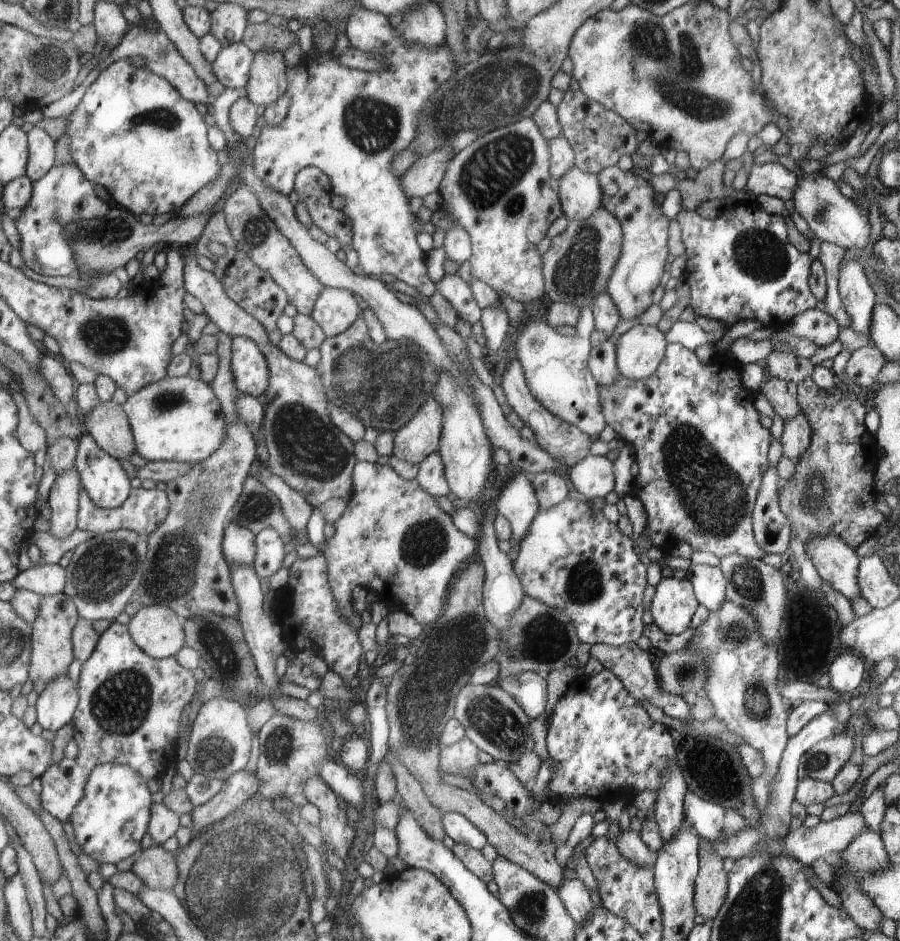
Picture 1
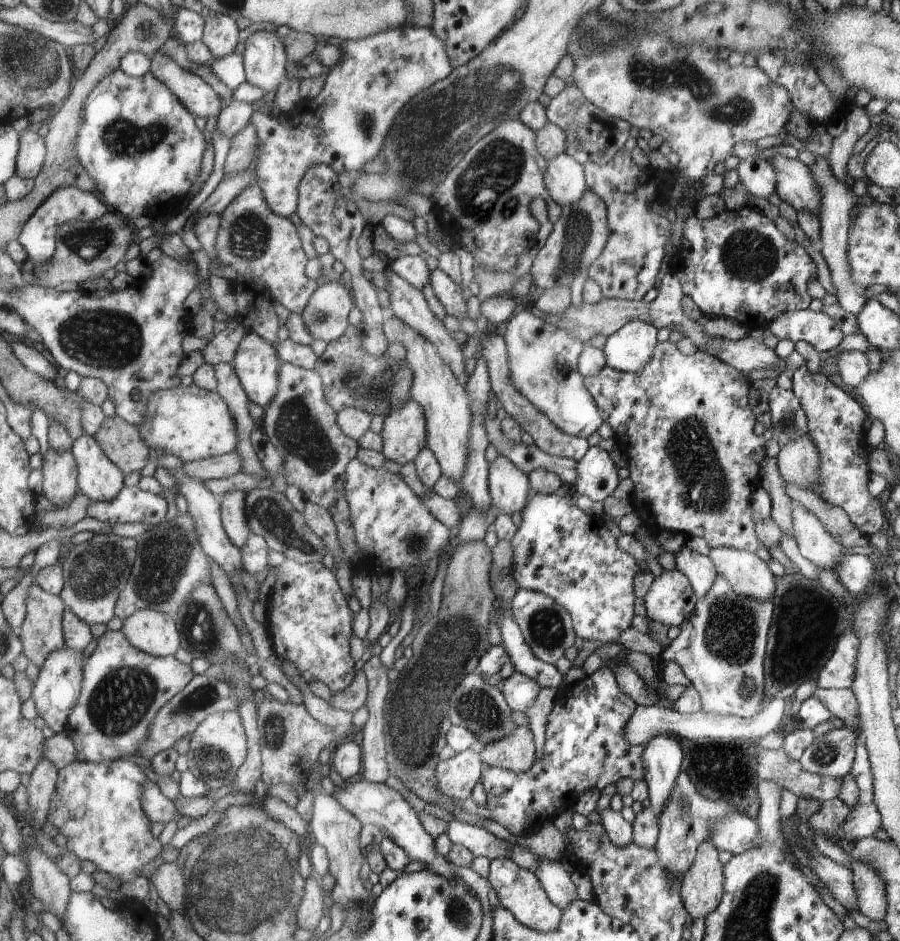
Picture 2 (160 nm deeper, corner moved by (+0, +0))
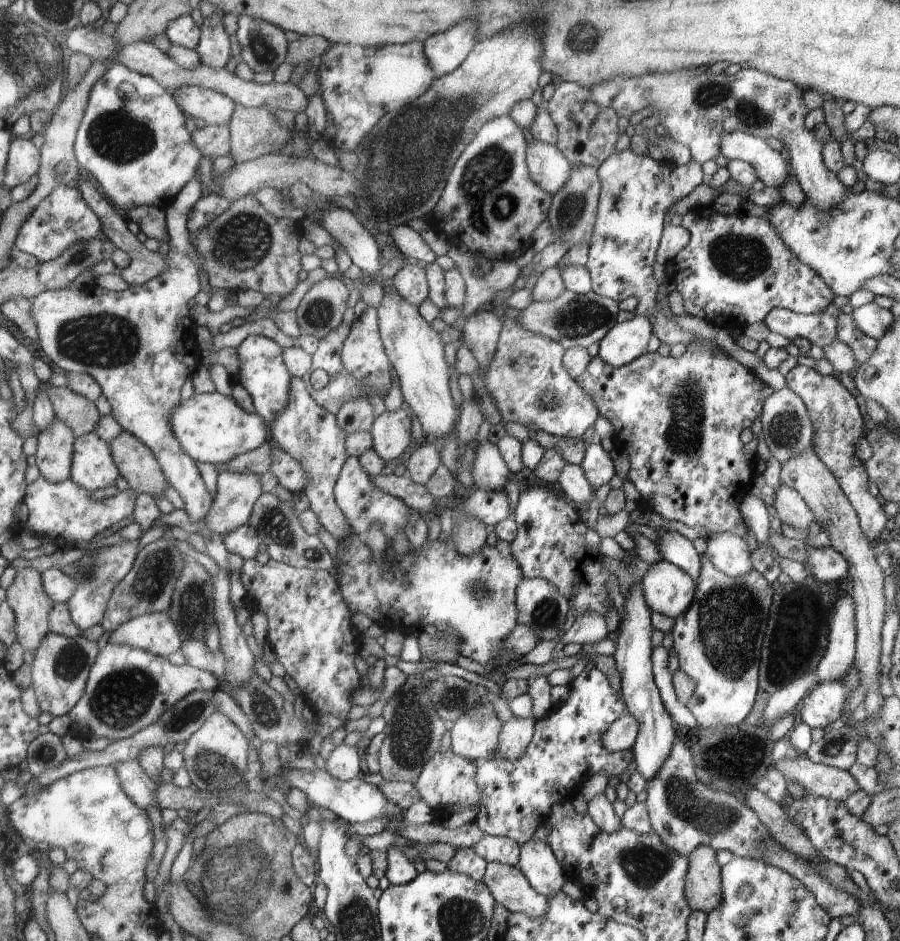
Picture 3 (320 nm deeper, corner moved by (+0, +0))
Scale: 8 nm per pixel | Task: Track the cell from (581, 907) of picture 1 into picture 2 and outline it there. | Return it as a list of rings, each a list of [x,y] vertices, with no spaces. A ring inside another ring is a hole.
[[[541,858],[534,874],[540,886],[544,888],[544,892],[548,894],[550,901],[560,910],[566,910],[578,898],[577,888],[572,882],[571,874],[566,872],[562,861],[554,862],[548,858]]]

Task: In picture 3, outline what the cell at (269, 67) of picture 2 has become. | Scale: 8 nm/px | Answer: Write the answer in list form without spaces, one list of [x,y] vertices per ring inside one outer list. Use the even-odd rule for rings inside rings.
[[[240,15],[235,35],[236,40],[241,45],[240,59],[246,61],[254,72],[274,71],[286,61],[289,42],[284,37],[284,31],[280,27],[274,26],[258,17]]]

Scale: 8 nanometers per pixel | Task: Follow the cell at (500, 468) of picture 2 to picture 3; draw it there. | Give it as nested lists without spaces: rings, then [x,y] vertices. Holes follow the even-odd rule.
[[[482,421],[473,447],[476,448],[471,474],[476,486],[484,490],[504,490],[509,481],[509,468],[502,458],[497,445],[488,441],[490,424]]]

